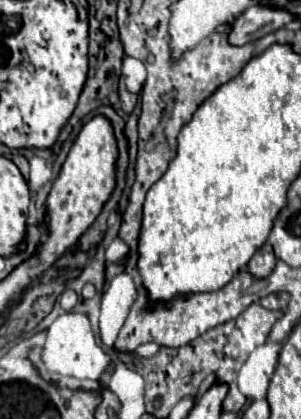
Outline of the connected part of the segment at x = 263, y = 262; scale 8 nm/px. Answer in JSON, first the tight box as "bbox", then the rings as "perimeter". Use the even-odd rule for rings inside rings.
{"bbox":[248,242,276,278],"perimeter":[[[266,242],[262,248],[256,250],[256,254],[250,258],[248,268],[254,276],[258,278],[266,278],[276,266],[276,256],[274,256],[274,248],[270,242]]]}

